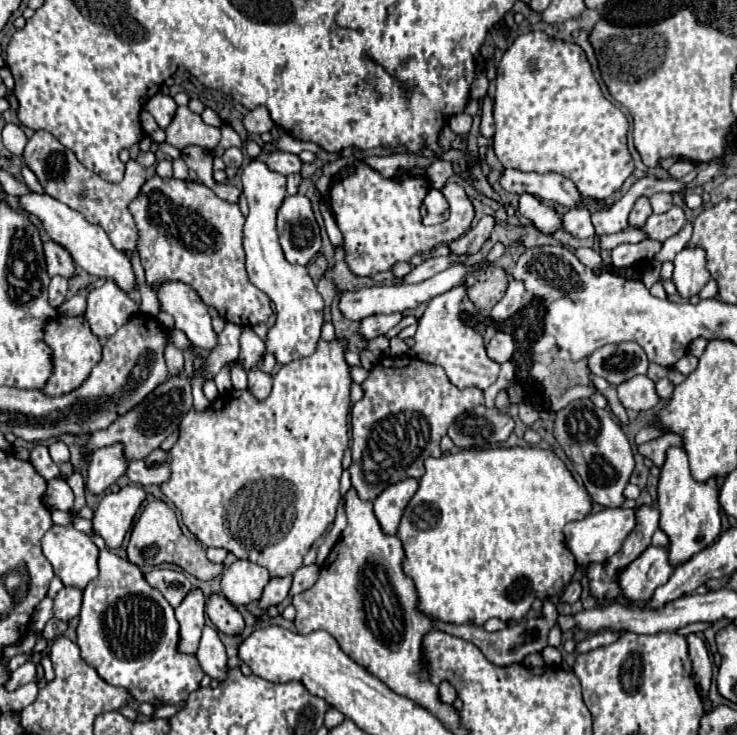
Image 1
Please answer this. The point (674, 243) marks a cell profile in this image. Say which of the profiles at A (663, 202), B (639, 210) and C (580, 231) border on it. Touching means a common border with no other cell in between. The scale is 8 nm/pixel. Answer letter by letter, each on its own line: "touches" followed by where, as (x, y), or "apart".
A: apart
B: apart
C: apart

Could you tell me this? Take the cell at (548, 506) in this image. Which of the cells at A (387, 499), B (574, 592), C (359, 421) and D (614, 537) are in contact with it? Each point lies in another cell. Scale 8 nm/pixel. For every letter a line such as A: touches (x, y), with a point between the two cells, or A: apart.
A: touches (405, 507)
B: touches (564, 590)
C: touches (424, 462)
D: touches (564, 540)

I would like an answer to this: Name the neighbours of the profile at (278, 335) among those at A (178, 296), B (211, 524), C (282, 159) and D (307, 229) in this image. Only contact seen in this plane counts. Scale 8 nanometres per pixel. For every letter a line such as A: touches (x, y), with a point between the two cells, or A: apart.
A: apart
B: touches (303, 357)
C: touches (270, 168)
D: touches (279, 239)

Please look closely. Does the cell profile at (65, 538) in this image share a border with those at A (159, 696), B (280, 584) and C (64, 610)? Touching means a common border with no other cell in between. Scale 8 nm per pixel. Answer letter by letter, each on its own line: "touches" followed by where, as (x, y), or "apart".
A: touches (96, 547)
B: apart
C: touches (73, 587)

